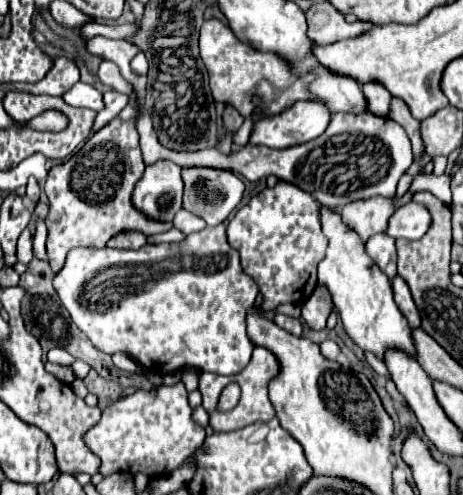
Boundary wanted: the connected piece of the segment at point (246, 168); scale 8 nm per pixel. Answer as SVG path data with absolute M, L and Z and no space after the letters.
M132 96L126 104L126 108L116 116L118 120L134 120L136 130L140 134L140 148L146 164L152 164L156 160L172 160L178 166L212 166L212 168L224 168L242 174L246 180L256 182L260 178L266 178L274 174L280 180L292 182L298 188L310 192L322 206L338 208L354 200L384 196L392 198L396 194L396 184L400 176L406 172L406 168L412 164L412 146L408 142L408 134L404 134L404 128L390 118L380 118L370 112L352 116L352 114L334 114L326 132L306 144L298 144L286 150L272 150L266 146L244 146L236 154L220 154L214 148L208 150L196 150L196 152L176 152L168 150L158 142L158 136L152 128L152 118L148 112L144 112Z

